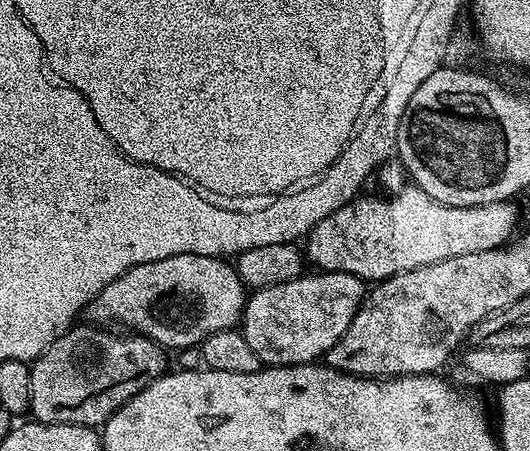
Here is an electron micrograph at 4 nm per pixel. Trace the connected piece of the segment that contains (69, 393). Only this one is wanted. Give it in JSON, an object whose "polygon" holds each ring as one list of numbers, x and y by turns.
{"polygon":[[73,326,64,332,53,344,31,361,30,367,30,416,42,424,87,424,102,426,130,398,134,398,150,382,165,375,165,349,139,334,119,336,116,330,105,330,100,326,80,328]]}

